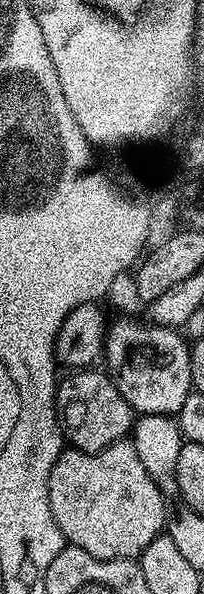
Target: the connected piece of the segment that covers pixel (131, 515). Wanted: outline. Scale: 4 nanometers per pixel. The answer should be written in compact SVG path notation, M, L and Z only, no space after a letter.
M130 439L117 441L100 452L80 452L68 447L59 457L49 478L49 506L61 530L64 541L72 548L80 548L102 560L137 558L164 531L165 506L153 479L141 466Z

